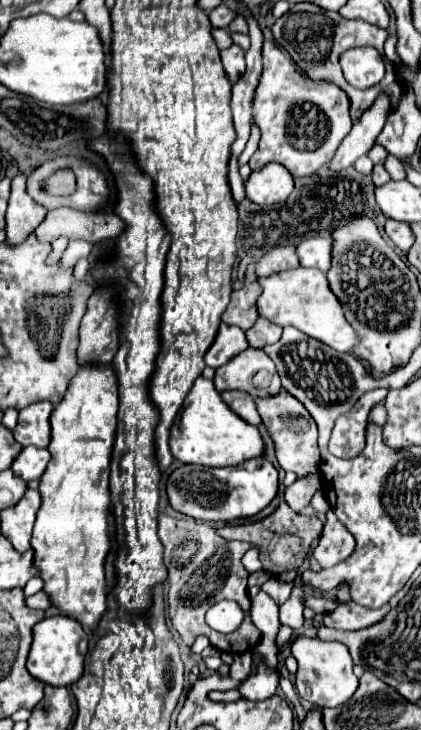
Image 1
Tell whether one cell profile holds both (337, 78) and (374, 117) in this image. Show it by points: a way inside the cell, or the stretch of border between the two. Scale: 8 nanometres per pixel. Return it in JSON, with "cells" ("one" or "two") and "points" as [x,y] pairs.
{"cells":"two","points":[[353,123],[356,123],[362,117],[362,114],[374,105],[380,94],[387,94],[387,97],[390,99],[389,113]]}

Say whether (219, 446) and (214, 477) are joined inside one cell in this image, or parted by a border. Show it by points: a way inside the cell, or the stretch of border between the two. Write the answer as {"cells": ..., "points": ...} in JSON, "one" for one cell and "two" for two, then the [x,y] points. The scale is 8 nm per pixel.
{"cells":"two","points":[[184,463],[207,467],[233,467],[235,469]]}

